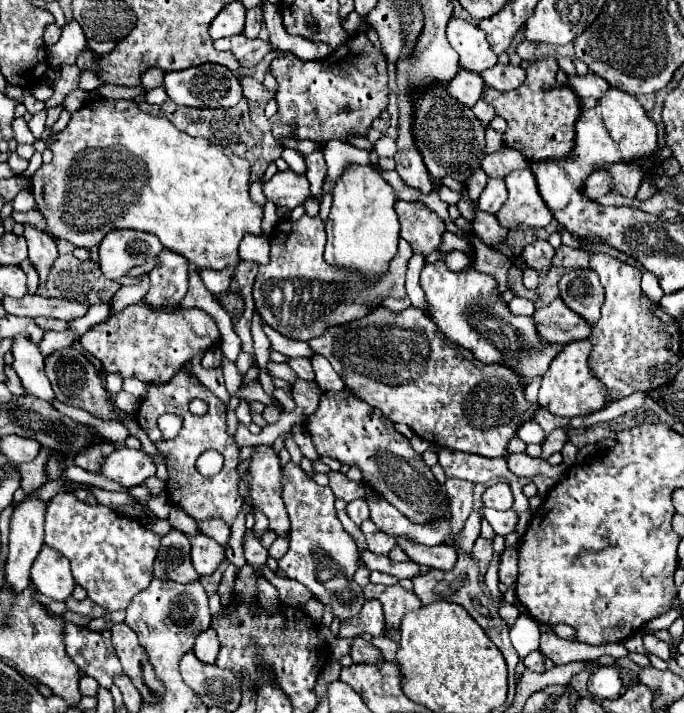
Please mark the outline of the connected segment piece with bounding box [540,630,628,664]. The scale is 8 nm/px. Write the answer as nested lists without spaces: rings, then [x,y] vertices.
[[[552,630],[542,634],[540,652],[546,654],[554,664],[568,664],[568,662],[576,662],[576,660],[594,660],[594,658],[604,656],[604,654],[610,654],[614,658],[622,658],[628,654],[624,644],[588,646],[588,644],[582,644],[576,640],[558,638]]]

